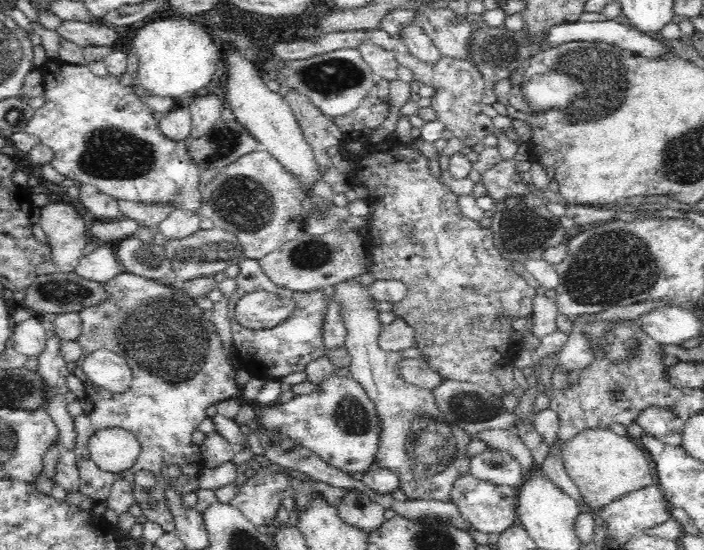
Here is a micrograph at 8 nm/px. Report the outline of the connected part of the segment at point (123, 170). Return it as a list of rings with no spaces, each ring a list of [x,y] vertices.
[[[48,59],[36,70],[44,77],[44,96],[47,100],[42,108],[34,112],[25,131],[34,135],[40,145],[53,151],[50,164],[62,176],[78,180],[81,184],[94,185],[100,192],[118,201],[168,205],[170,210],[180,210],[190,216],[200,214],[203,199],[200,174],[203,170],[192,161],[187,140],[168,139],[161,134],[154,111],[141,103],[141,97],[133,86],[122,86],[119,78],[110,74],[96,76],[88,64],[70,64],[59,59]]]

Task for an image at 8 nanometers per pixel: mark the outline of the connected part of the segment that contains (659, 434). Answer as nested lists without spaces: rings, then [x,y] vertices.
[[[644,409],[635,423],[644,432],[670,446],[680,446],[685,422],[666,409]]]

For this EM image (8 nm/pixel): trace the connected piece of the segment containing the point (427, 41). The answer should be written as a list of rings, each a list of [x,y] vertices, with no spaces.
[[[416,20],[400,30],[400,39],[420,62],[434,64],[443,56]]]

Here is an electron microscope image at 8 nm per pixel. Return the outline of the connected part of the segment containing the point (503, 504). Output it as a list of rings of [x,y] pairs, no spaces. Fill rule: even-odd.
[[[469,472],[454,481],[451,500],[472,528],[484,534],[504,532],[512,524],[516,524],[518,495],[517,489],[509,486],[498,486],[472,476]]]

